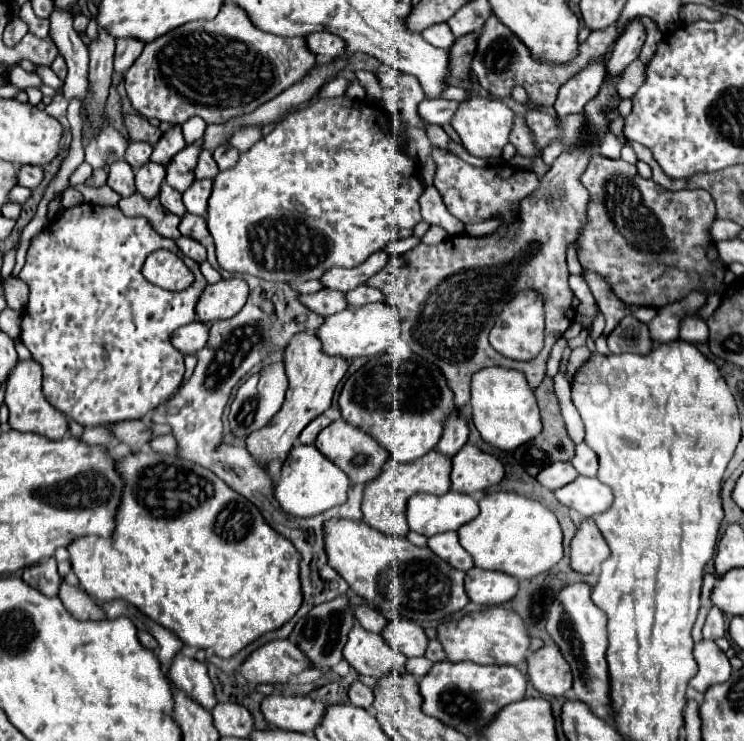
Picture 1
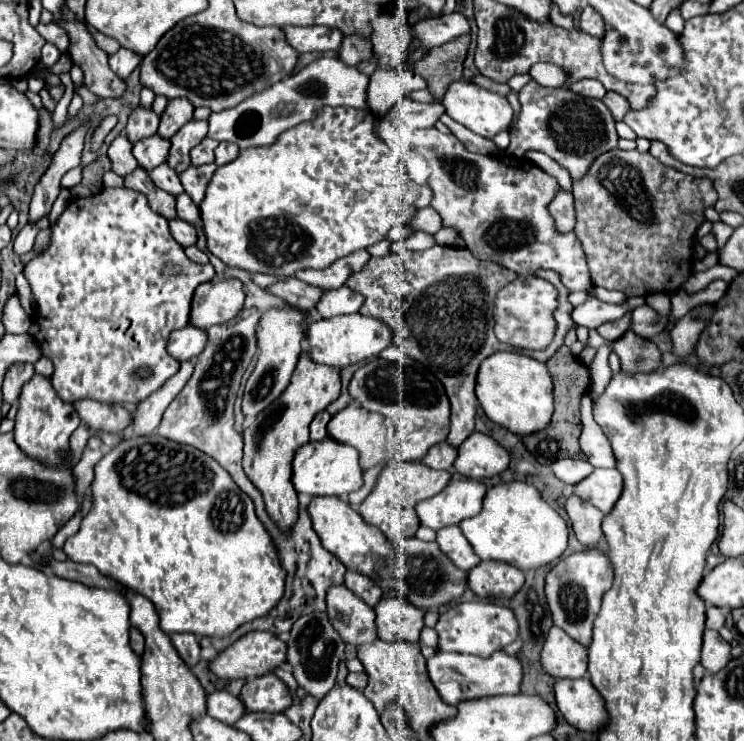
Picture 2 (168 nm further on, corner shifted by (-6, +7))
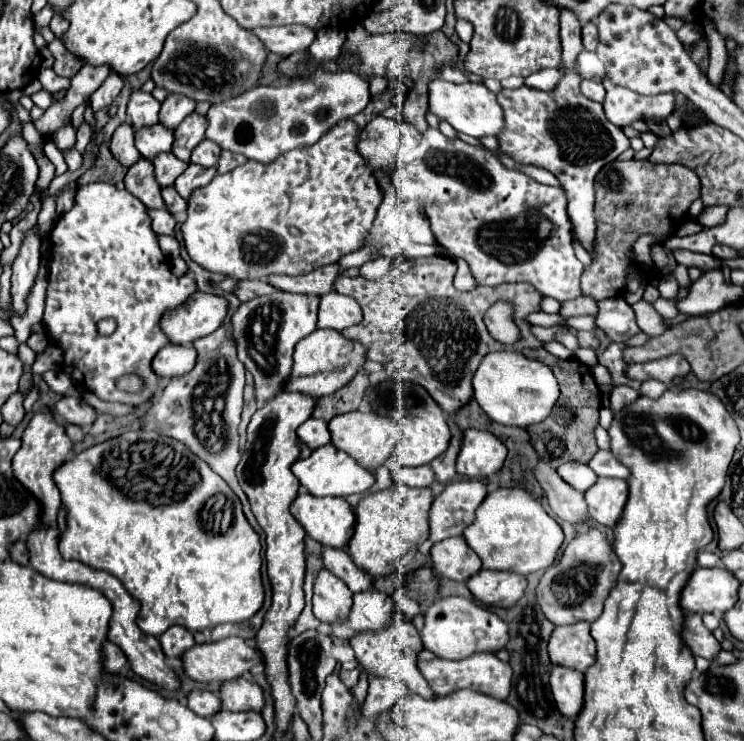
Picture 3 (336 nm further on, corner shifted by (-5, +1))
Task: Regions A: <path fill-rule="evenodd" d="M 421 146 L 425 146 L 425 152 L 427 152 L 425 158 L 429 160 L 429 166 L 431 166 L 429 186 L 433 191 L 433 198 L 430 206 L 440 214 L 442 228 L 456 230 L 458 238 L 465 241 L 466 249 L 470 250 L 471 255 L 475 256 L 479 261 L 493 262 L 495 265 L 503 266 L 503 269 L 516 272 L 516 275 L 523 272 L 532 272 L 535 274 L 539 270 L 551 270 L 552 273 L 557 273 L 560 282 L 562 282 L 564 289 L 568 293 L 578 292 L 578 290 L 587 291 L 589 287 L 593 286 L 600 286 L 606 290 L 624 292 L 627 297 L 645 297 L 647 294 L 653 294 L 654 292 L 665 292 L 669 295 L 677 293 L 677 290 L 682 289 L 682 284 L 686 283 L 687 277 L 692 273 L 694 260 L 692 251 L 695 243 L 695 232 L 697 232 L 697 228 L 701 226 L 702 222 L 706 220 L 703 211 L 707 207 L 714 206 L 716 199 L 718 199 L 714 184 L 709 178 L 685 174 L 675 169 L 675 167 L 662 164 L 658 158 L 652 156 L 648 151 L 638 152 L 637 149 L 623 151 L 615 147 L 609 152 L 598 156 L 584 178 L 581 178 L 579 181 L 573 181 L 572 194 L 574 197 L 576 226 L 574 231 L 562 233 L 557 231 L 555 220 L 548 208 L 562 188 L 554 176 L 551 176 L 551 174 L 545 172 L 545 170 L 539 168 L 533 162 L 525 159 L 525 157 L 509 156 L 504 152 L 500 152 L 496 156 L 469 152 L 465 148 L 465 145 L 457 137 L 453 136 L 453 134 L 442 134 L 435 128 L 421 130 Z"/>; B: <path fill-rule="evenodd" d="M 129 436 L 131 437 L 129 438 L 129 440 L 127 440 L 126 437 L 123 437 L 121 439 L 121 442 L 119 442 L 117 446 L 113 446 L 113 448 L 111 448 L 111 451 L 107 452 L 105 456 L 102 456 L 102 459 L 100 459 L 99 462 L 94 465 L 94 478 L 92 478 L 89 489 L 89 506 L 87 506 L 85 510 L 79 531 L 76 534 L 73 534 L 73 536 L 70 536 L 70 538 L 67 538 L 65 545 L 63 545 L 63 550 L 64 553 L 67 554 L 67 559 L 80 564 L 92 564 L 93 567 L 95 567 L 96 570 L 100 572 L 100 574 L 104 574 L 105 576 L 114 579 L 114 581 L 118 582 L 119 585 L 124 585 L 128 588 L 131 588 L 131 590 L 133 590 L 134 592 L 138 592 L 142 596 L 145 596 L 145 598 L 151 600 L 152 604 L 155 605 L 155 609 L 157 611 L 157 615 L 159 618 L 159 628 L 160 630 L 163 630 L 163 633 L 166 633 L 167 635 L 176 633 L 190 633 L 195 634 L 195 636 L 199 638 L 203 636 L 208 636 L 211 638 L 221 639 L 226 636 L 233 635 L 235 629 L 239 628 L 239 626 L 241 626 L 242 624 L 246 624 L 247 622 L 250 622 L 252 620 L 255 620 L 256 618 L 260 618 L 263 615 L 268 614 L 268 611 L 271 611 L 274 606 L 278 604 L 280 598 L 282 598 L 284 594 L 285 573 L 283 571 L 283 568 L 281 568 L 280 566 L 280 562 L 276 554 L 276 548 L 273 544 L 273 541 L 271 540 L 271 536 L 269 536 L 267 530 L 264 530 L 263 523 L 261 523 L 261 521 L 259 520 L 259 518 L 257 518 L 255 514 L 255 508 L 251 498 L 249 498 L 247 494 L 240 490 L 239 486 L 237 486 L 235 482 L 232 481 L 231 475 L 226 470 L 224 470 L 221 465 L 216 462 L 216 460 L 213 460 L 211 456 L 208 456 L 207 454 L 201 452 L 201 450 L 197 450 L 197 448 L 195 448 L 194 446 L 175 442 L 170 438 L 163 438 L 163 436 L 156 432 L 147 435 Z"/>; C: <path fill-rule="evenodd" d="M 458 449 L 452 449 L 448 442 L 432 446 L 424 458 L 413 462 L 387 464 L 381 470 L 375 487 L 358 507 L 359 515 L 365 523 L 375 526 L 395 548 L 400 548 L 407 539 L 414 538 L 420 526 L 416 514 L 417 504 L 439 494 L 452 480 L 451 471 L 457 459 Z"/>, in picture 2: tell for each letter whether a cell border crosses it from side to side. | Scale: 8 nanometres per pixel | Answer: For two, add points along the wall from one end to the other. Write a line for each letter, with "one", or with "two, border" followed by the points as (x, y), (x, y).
A: two, border (574, 231), (581, 244), (587, 265), (587, 273), (593, 285)
B: one
C: two, border (419, 461), (429, 468), (447, 469), (450, 472)

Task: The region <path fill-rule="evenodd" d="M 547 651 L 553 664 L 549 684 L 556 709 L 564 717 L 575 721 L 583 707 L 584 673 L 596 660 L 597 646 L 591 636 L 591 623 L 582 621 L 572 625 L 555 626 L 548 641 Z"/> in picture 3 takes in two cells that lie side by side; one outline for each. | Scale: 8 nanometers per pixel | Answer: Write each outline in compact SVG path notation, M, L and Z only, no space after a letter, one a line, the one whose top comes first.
M582 621L555 626L547 651L553 666L586 673L586 669L595 663L597 653L595 640L591 636L591 623Z
M553 666L549 684L556 709L564 717L575 721L583 707L584 673Z

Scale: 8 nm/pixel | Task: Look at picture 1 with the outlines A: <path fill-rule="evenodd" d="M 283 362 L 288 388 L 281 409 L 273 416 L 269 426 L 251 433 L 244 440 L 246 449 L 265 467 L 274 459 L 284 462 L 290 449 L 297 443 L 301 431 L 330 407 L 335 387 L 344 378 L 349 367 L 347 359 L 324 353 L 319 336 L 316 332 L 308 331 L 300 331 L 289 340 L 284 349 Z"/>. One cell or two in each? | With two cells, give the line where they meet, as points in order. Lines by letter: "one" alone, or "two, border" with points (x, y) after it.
A: one

